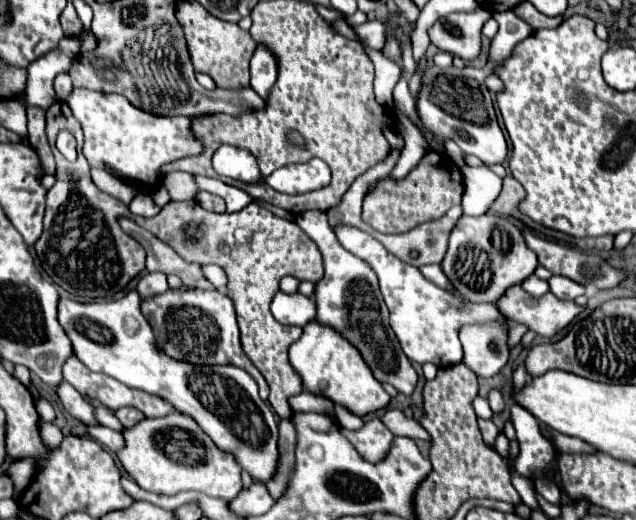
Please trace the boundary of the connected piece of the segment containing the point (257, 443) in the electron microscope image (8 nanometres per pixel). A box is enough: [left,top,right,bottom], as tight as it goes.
[59,290,279,484]

